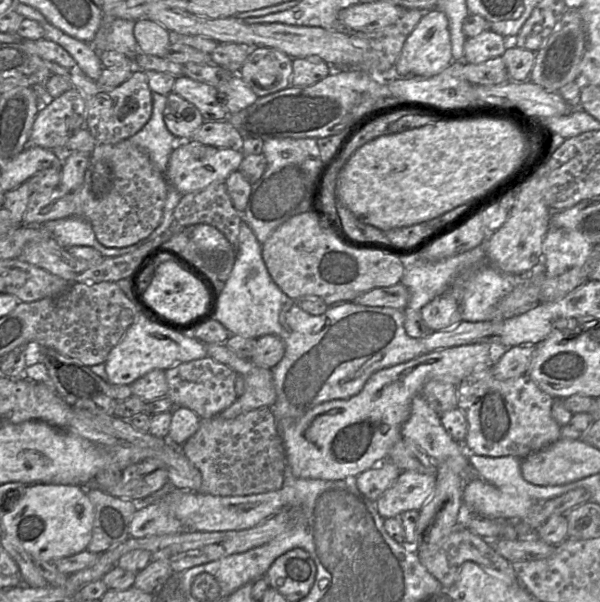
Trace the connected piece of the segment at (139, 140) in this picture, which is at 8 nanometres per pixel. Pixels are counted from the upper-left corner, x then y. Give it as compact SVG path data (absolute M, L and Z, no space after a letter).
M152 93L152 114L149 121L127 140L144 151L160 171L165 173L170 154L179 141L167 129L163 111L167 96Z

